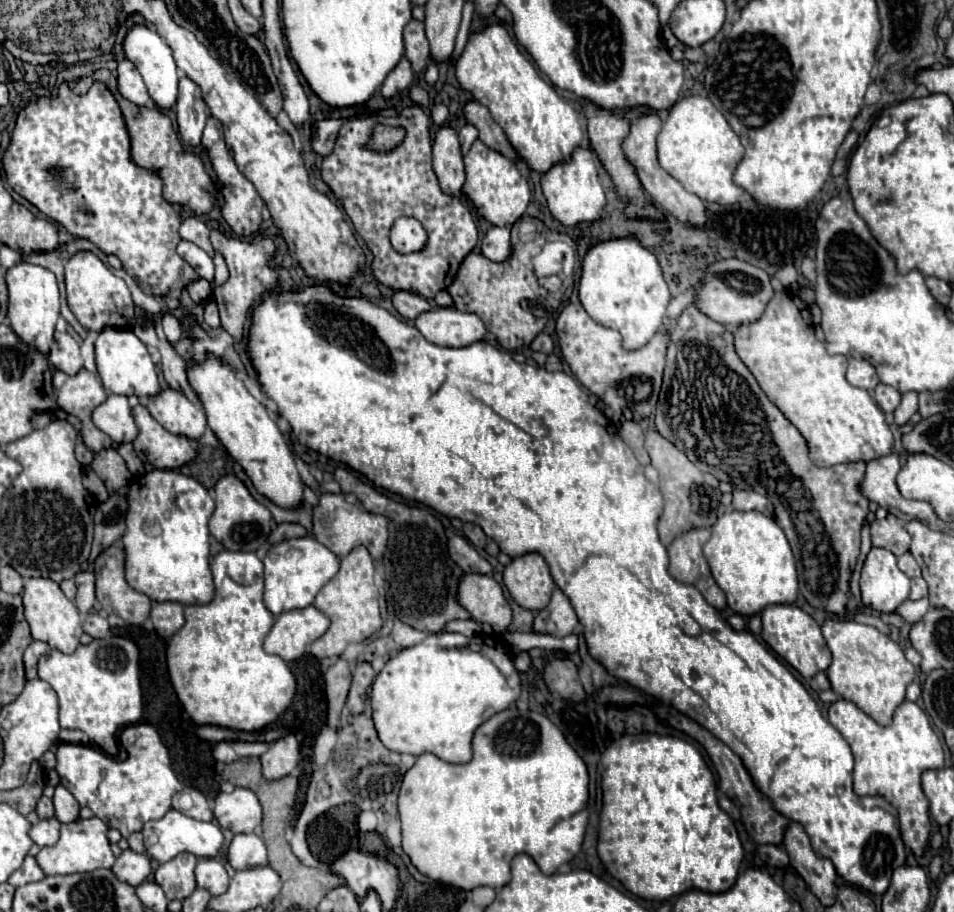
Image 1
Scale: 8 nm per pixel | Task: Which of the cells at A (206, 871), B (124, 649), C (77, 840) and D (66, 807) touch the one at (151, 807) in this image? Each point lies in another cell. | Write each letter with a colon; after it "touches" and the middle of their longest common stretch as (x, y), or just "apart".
A: apart
B: touches (121, 730)
C: touches (102, 821)
D: touches (71, 793)

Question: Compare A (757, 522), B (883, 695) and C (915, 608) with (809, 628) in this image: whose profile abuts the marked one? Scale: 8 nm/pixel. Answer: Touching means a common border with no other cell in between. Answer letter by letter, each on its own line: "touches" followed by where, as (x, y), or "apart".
A: touches (778, 603)
B: touches (827, 646)
C: apart

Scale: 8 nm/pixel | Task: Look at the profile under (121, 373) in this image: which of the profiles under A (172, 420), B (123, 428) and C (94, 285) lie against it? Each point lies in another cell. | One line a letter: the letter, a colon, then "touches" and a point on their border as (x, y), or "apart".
A: touches (156, 393)
B: touches (118, 393)
C: touches (113, 327)

